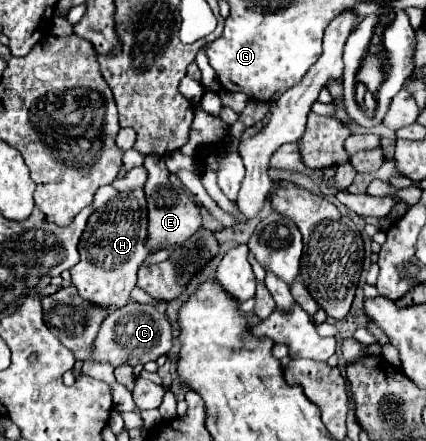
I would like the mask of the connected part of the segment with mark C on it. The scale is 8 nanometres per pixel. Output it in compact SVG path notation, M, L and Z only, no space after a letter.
M128 302L124 308L114 310L102 324L100 334L94 342L94 358L108 360L112 366L120 364L146 364L168 354L172 348L172 324L164 312L158 312L154 306L144 306L138 302Z

